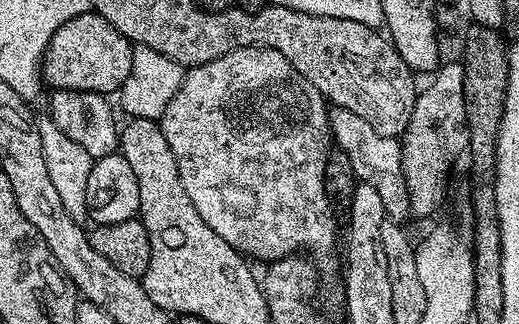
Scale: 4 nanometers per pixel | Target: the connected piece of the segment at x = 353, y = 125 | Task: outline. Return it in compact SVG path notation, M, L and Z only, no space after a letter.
M332 107L329 110L328 126L335 146L342 153L346 153L350 165L354 165L357 180L370 185L374 193L378 193L378 197L382 199L385 216L392 221L404 221L404 218L409 218L412 206L408 200L408 190L402 169L401 140L378 133L374 125L362 121L362 117L350 113L345 107Z

